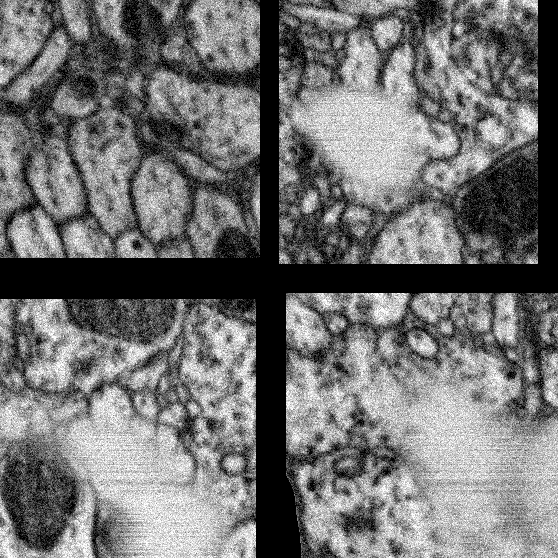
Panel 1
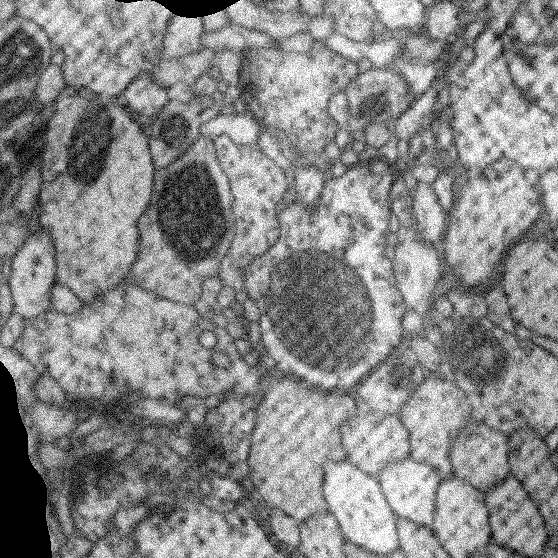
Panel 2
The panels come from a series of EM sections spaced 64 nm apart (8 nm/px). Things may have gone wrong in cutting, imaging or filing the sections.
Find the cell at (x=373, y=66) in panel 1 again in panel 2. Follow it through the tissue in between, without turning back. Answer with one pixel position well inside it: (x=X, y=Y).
(x=396, y=6)

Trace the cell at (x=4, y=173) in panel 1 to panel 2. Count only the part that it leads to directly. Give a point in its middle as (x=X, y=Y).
(x=298, y=429)

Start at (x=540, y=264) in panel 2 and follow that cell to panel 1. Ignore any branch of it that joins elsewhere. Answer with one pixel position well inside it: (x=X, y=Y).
(x=231, y=35)

